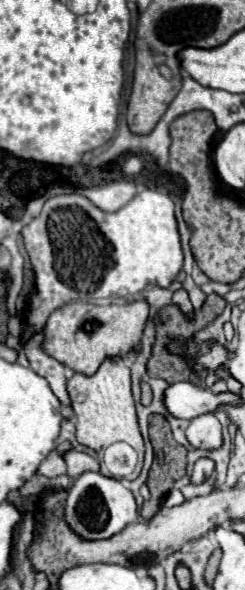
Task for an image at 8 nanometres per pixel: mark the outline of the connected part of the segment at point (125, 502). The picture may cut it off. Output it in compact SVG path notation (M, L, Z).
M88 471L82 477L74 479L74 483L68 487L64 521L78 537L86 541L108 539L120 533L128 523L136 521L136 517L138 517L138 507L134 495L128 487L122 485L120 479Z

